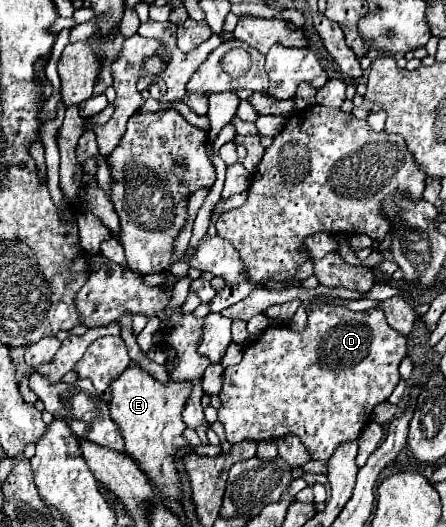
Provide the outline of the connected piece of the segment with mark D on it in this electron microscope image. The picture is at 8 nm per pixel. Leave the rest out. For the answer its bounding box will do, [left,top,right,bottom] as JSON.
[219,304,407,462]

